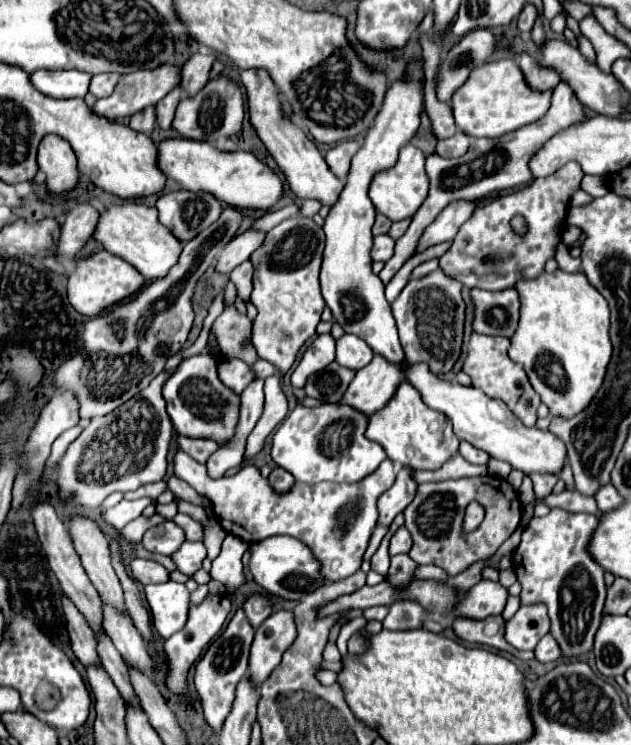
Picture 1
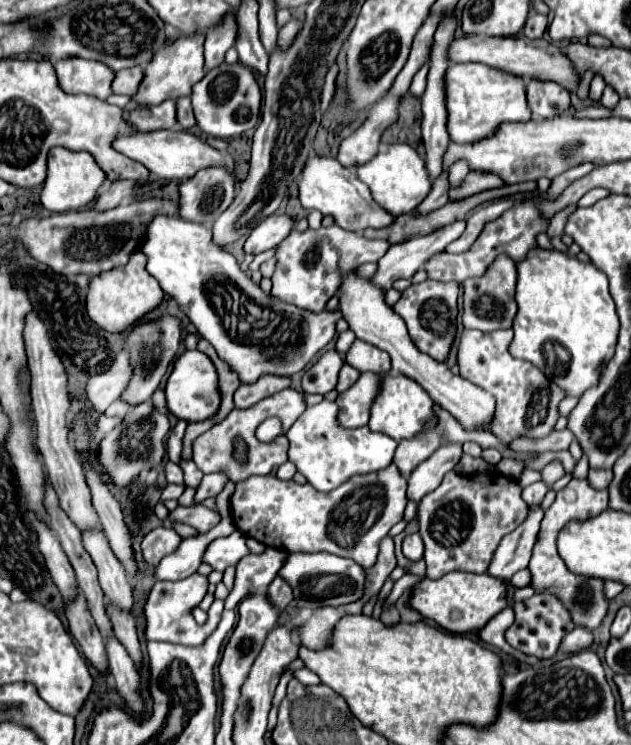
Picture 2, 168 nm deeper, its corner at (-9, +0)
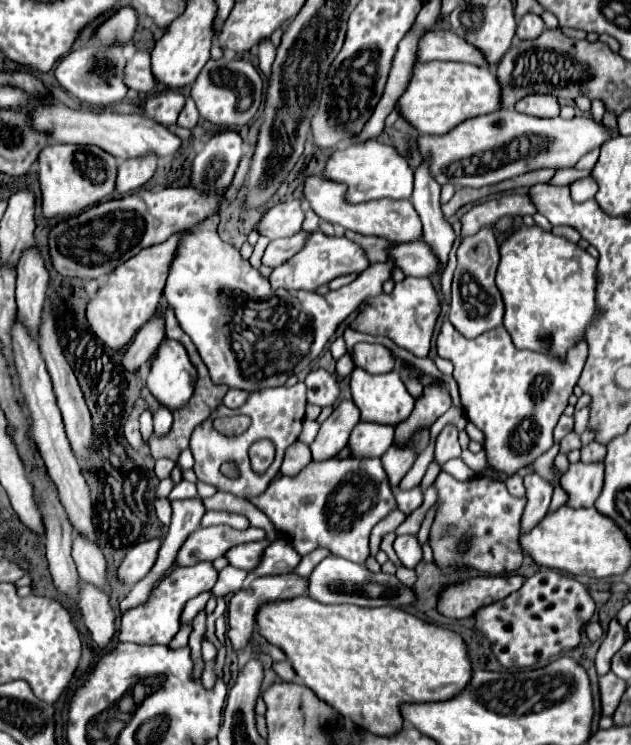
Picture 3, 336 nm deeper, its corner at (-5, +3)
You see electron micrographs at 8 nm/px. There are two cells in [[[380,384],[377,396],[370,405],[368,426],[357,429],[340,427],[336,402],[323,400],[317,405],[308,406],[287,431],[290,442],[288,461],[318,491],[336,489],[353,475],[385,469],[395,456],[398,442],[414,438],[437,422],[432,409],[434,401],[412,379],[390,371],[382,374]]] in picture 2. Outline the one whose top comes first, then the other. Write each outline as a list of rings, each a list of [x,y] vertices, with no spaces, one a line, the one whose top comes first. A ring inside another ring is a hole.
[[[387,372],[381,376],[381,385],[373,404],[370,405],[368,426],[370,431],[381,432],[397,442],[414,438],[420,431],[437,422],[433,412],[434,401],[425,390],[406,375],[397,372]]]
[[[323,400],[317,405],[308,406],[287,431],[290,442],[288,461],[297,467],[297,472],[302,473],[309,484],[322,492],[340,487],[353,475],[385,469],[392,462],[398,446],[395,439],[370,431],[369,426],[357,429],[340,427],[337,413],[336,402]]]

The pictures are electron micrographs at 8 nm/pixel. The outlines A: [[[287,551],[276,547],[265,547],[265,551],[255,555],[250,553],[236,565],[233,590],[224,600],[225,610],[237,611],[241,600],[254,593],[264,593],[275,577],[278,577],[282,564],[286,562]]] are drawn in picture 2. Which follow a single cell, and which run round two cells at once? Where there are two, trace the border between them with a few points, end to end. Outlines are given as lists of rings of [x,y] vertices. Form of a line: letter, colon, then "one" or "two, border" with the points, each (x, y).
A: one

